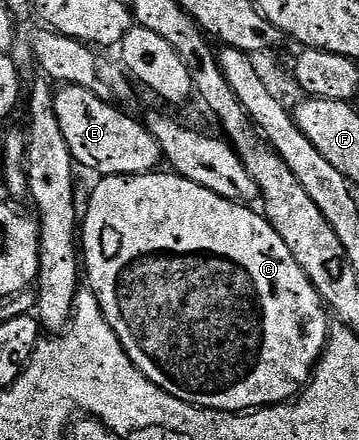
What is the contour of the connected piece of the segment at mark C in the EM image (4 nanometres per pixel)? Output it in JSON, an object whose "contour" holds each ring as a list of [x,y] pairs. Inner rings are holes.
{"contour":[[[151,173],[149,175],[107,175],[97,180],[98,184],[93,184],[90,193],[90,203],[84,208],[84,214],[80,219],[80,255],[84,260],[84,279],[88,282],[89,290],[93,291],[96,301],[102,310],[102,316],[106,318],[106,323],[114,330],[116,337],[120,341],[120,345],[128,353],[130,360],[136,365],[136,369],[140,369],[140,373],[144,373],[144,377],[148,381],[152,381],[152,385],[156,385],[160,389],[164,389],[164,393],[168,393],[172,397],[176,397],[180,401],[184,401],[193,407],[204,407],[208,411],[229,411],[231,413],[249,413],[258,410],[259,407],[276,407],[280,403],[289,403],[301,392],[302,388],[310,381],[310,376],[314,373],[314,366],[317,365],[318,359],[322,356],[323,349],[326,348],[326,336],[328,334],[328,322],[326,323],[326,315],[328,319],[328,311],[322,302],[322,298],[316,293],[316,289],[308,281],[308,277],[304,273],[304,269],[300,269],[300,265],[296,265],[296,257],[292,257],[292,253],[288,249],[288,245],[284,245],[284,241],[280,237],[280,233],[276,233],[276,229],[272,229],[272,225],[266,220],[265,214],[259,213],[253,206],[235,203],[232,199],[225,199],[216,193],[212,193],[208,189],[204,189],[200,185],[196,185],[192,181],[188,181],[182,175],[173,173],[165,173],[166,175],[158,175],[159,173]]]}

